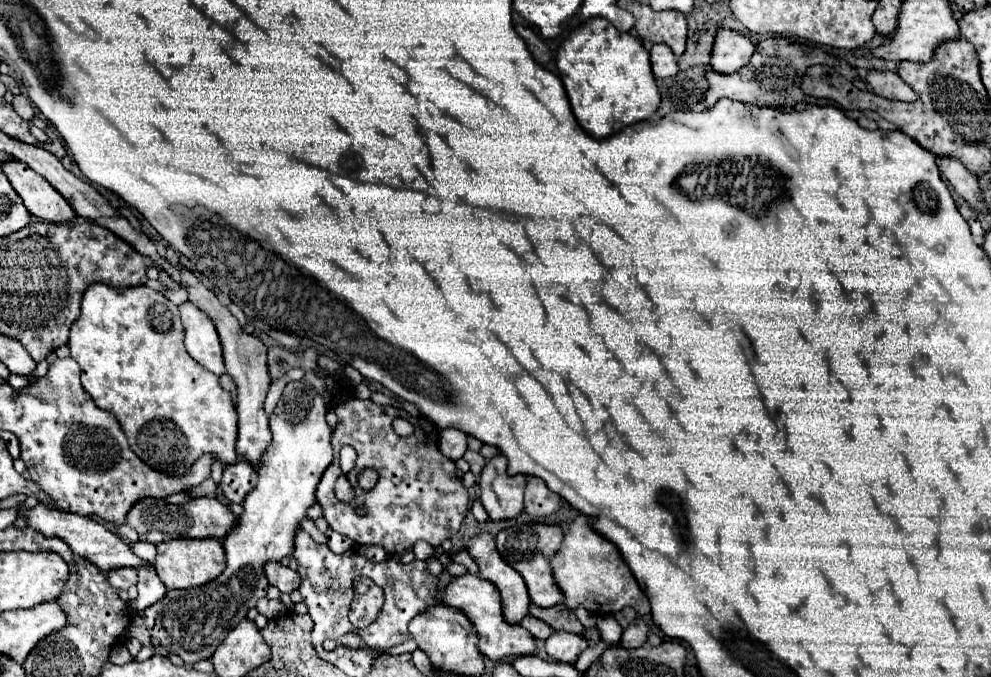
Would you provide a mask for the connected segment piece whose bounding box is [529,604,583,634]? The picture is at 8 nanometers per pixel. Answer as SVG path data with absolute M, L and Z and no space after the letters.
M529 604L529 614L547 622L553 630L567 630L575 634L583 634L583 626L573 614L573 610L565 608L565 604L557 604L551 608L537 608L535 604Z

